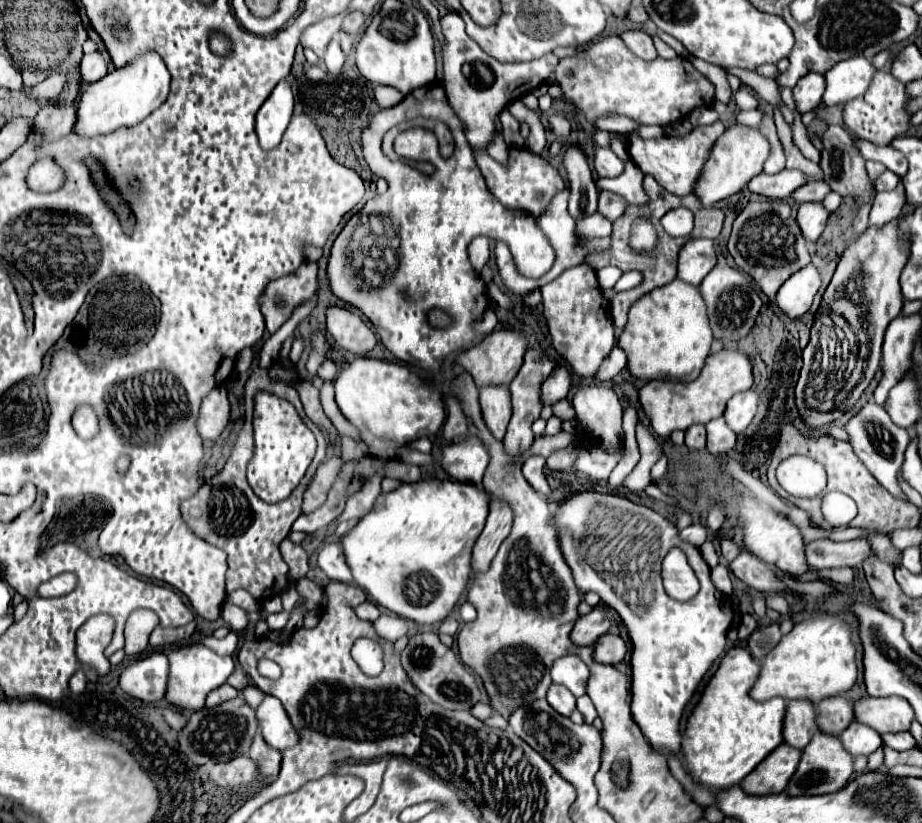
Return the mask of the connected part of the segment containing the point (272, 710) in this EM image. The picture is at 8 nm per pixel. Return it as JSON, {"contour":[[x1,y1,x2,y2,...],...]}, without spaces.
{"contour":[[267,696,255,712,257,712,257,720,261,724,263,738,269,746,273,746,277,750,285,750,285,748,299,744,299,734,297,734,295,726,291,724,283,704,277,698]]}

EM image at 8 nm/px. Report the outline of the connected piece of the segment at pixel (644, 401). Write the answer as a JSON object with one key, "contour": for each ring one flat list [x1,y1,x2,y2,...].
{"contour":[[721,350,707,358,701,376,693,382,669,382,653,380,639,390,639,404,645,416,651,422,653,432,659,438,669,438,673,430,687,430,693,424,707,424,713,418,719,418,725,410,727,400,743,390,753,386,751,362,745,354,733,350]]}

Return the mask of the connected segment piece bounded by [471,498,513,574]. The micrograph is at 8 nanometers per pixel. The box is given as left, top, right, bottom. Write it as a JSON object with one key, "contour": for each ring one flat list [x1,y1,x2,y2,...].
{"contour":[[493,498,487,526,481,532,481,536,477,538,477,542,473,546,473,554,471,554,471,568,475,574,485,572,489,568,503,538,509,536,509,532,511,532,511,522,513,522,513,514,509,510,509,504,505,500]]}

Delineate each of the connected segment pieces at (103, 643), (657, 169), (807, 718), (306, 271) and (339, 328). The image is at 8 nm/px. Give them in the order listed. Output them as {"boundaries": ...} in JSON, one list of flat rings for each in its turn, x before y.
{"boundaries":[[[107,614,89,618,76,633,76,654,78,660,87,666,96,668,101,676,109,674,109,659,104,650,111,642,115,622]],[[717,120,711,126,699,126,693,128,687,136,661,136,653,140,643,140,639,136,629,138,629,156,631,160,643,170,643,174,651,174,667,192,675,196,687,196,691,194,699,174,701,166,705,164,705,158,709,158,709,150,713,148,715,140,725,132,725,126]],[[787,702,783,718,783,742,803,750,817,732,815,706,811,702]],[[305,262,295,274,279,278,279,280,275,280,275,282,271,282,267,286,267,290,285,290,285,294,283,294,285,306,279,306,275,302,275,298,271,298,269,294,263,294,263,300,261,300,261,304,277,306,277,328,279,328,279,324,283,324,291,316,293,308,303,298,313,296,318,286,317,272,318,266,316,262]],[[329,306,327,312,327,332,333,336,335,344,357,354,365,356,375,348,377,336,375,332,361,320,361,316,353,314,349,308]]]}

